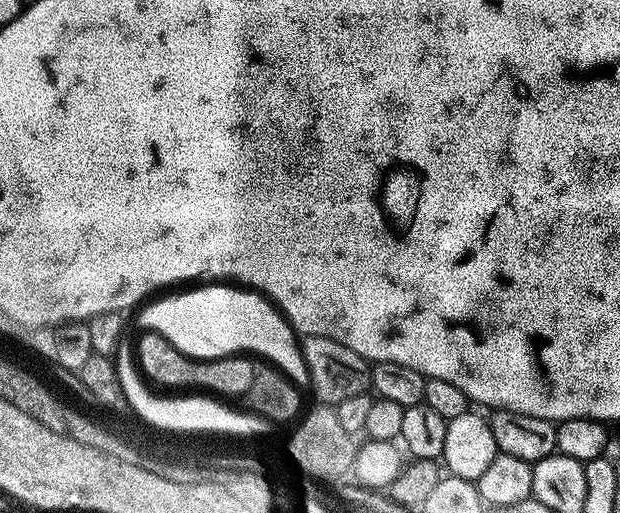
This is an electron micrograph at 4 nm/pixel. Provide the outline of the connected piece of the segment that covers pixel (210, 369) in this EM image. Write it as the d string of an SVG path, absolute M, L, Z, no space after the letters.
M145 331L142 336L144 337L136 344L135 363L144 376L148 375L154 383L164 387L161 389L199 390L201 393L211 394L216 398L247 397L250 382L254 382L254 374L257 370L257 365L251 364L252 360L247 355L237 354L215 360L199 360L180 353L166 338L156 332Z

